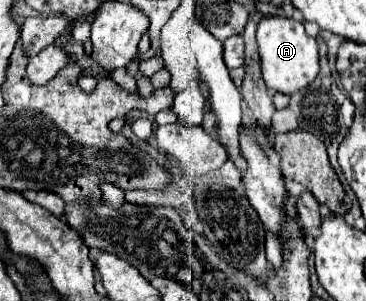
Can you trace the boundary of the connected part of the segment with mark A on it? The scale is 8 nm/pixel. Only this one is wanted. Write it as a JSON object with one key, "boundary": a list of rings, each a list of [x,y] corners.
{"boundary":[[[263,17],[257,27],[257,43],[261,55],[263,81],[269,89],[285,95],[299,93],[319,75],[319,45],[315,37],[309,37],[301,21],[287,17]]]}

